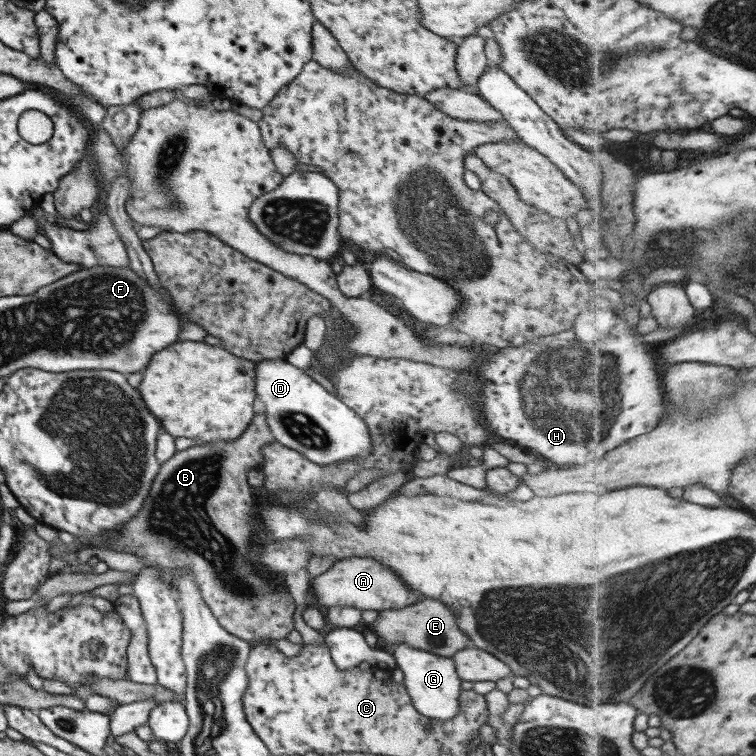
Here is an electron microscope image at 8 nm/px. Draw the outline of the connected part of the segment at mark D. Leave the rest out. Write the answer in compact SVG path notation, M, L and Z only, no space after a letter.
M285 358L257 361L255 396L274 439L314 464L350 462L368 456L374 448L367 424L335 394L326 391L322 383Z

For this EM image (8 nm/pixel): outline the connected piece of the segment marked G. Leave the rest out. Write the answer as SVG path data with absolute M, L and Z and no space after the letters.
M394 643L391 655L395 658L397 668L404 674L403 685L407 688L411 701L417 712L435 721L447 721L458 712L460 683L463 681L456 670L456 663L452 657L446 658L417 649L406 643Z

